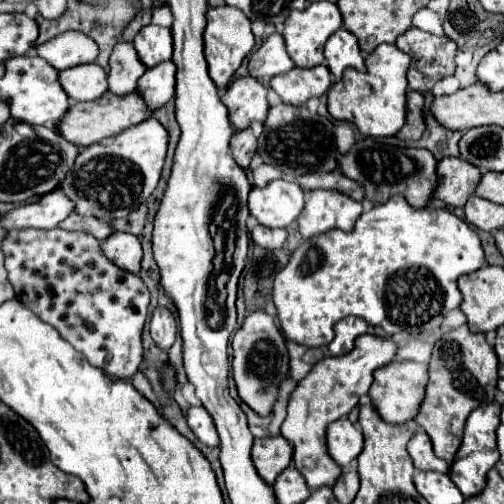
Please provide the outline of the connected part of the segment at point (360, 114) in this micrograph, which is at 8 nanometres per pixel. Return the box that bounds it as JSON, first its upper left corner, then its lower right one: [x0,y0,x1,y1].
[328,45,410,137]

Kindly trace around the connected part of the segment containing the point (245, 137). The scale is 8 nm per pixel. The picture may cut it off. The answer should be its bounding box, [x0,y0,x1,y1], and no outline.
[230,127,256,169]

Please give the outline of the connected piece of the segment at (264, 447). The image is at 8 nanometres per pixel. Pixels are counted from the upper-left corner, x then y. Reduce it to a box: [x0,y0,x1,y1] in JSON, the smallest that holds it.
[252,435,292,485]

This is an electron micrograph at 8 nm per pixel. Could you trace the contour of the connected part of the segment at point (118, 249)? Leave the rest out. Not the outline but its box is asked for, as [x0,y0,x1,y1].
[102,233,142,271]

